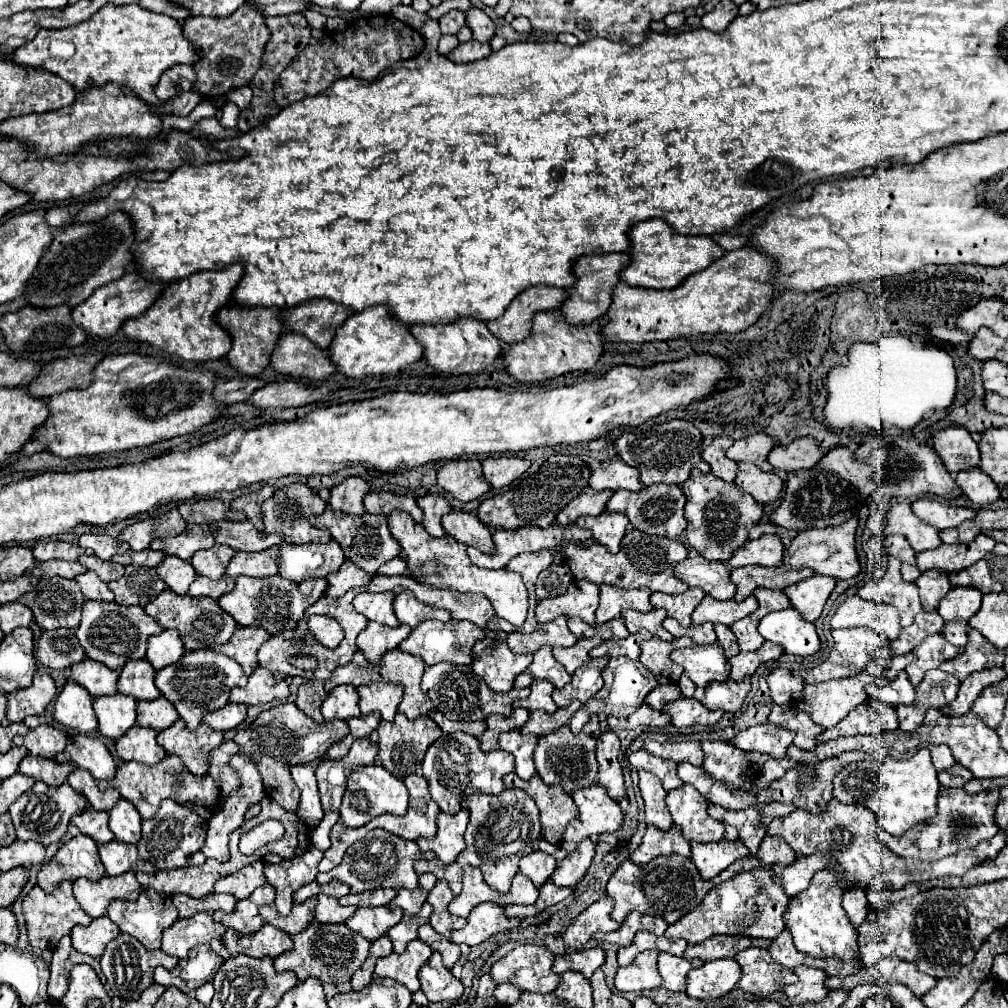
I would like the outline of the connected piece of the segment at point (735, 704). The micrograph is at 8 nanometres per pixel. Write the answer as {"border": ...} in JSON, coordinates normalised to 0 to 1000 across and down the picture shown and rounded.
{"border":[[[740,671],[734,677],[720,675],[720,677],[706,677],[698,683],[696,698],[702,704],[718,704],[718,706],[732,706],[736,702],[738,692],[744,687],[744,673]]]}

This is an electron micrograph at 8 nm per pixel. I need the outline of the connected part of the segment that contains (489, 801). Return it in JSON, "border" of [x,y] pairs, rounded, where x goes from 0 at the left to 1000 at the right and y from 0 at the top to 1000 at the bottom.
{"border":[[[516,782],[498,784],[494,790],[466,788],[458,794],[458,800],[466,806],[462,821],[462,843],[454,849],[456,857],[472,857],[480,873],[492,885],[504,885],[508,869],[514,865],[514,853],[530,843],[530,835],[536,831],[536,810],[532,796]]]}

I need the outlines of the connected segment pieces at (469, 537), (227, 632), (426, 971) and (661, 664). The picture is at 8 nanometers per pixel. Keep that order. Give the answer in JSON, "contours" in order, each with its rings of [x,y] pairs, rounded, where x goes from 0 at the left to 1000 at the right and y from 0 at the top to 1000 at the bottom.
{"contours":[[[[450,506],[438,516],[438,524],[444,532],[452,534],[454,538],[460,538],[462,542],[470,542],[482,550],[490,548],[488,528],[484,522],[480,522],[470,510]]],[[[165,585],[163,589],[159,589],[151,599],[147,599],[145,609],[151,611],[155,617],[159,617],[163,623],[173,623],[179,627],[179,633],[183,637],[185,647],[190,645],[198,645],[198,643],[208,643],[210,639],[222,639],[228,635],[230,627],[234,625],[234,617],[224,611],[222,605],[216,603],[214,595],[210,593],[192,593],[192,591],[177,591],[171,585]]],[[[435,944],[427,948],[427,952],[417,960],[415,970],[419,974],[419,984],[423,986],[425,994],[438,994],[438,992],[454,992],[460,984],[456,972],[448,968],[448,964],[438,956]]],[[[647,631],[635,639],[635,657],[653,673],[655,679],[671,679],[675,675],[673,661],[665,655],[665,647],[673,643],[687,641],[687,633],[671,633],[667,637],[657,637],[653,631]]]]}

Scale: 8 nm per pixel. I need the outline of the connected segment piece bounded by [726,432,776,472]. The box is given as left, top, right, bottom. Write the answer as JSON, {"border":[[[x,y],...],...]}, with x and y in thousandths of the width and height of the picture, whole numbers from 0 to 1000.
{"border":[[[754,429],[754,431],[746,431],[746,433],[740,433],[740,435],[730,437],[730,438],[722,444],[720,452],[722,452],[724,456],[728,456],[728,458],[738,458],[738,456],[742,456],[742,458],[750,460],[754,466],[764,468],[766,462],[762,460],[762,448],[764,448],[768,442],[770,442],[768,435],[762,433],[762,431],[758,431],[758,429]]]}

